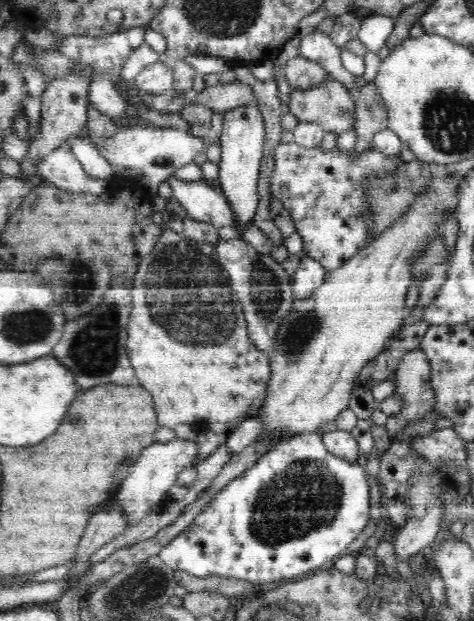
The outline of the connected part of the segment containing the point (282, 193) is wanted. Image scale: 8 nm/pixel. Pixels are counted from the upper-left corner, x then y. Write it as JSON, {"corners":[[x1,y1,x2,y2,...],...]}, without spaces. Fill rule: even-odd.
{"corners":[[282,143,275,152,275,169,270,175,272,194,282,202,303,239,302,255,318,261,327,271,342,267,367,243,369,208,366,208,366,182,378,176,386,179,404,163,400,155,388,157,371,147,364,154,323,151,296,143]]}

